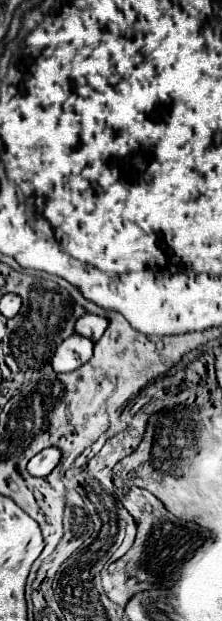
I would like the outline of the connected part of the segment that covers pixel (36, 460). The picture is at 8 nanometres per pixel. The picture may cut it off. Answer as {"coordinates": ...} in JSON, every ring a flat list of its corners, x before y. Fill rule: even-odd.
{"coordinates":[[47,447,29,461,27,471,35,477,47,477,59,465,59,461,61,461,59,447]]}

